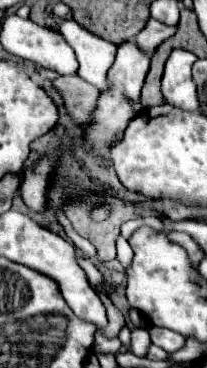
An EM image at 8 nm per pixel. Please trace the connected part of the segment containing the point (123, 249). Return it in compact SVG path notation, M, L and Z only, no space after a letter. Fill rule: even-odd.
M119 235L117 238L116 249L117 258L123 265L124 269L129 268L133 258L133 250L131 249L128 241L122 235Z

